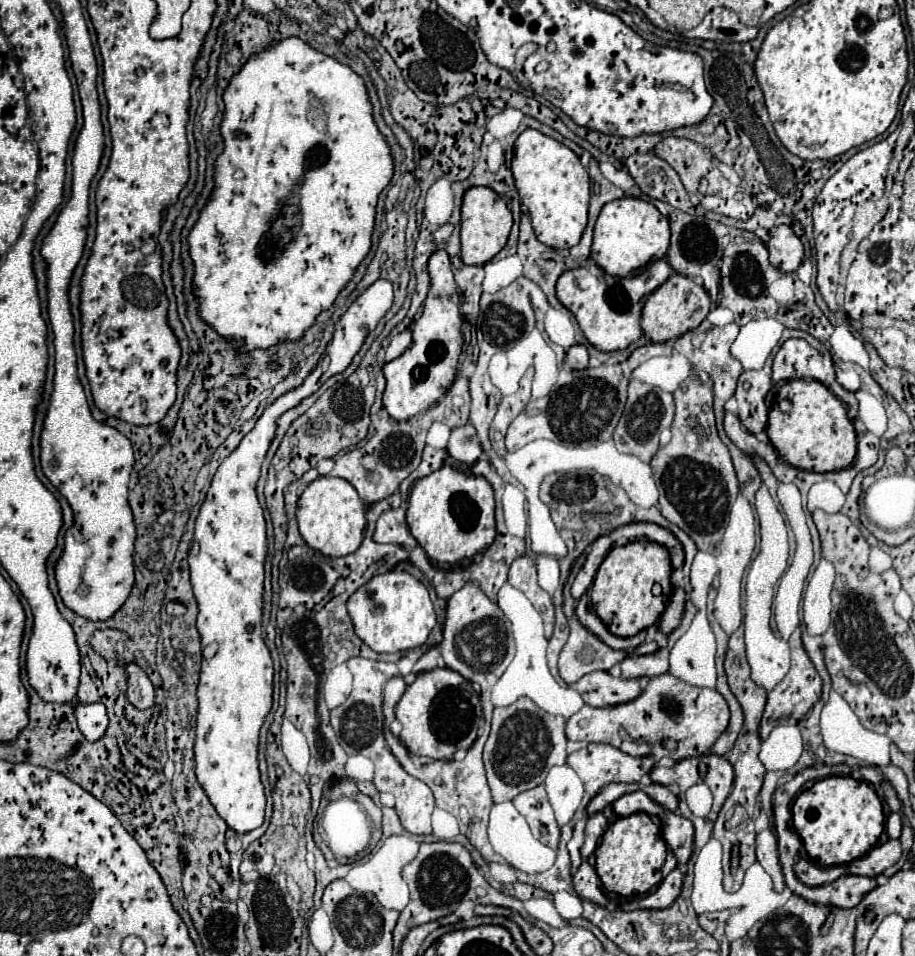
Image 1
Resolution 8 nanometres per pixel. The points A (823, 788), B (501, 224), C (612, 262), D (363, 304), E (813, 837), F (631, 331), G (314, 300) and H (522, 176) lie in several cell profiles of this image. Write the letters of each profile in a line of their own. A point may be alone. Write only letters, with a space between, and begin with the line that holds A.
A E
B
C
D
F
G
H

